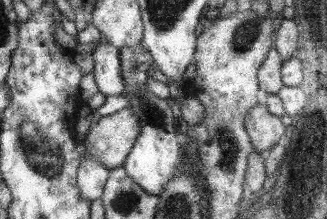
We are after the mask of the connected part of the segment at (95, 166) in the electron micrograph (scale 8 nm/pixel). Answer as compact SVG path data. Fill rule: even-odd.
M83 156L83 163L78 170L78 187L82 198L91 201L101 198L109 174L110 170L100 161Z

